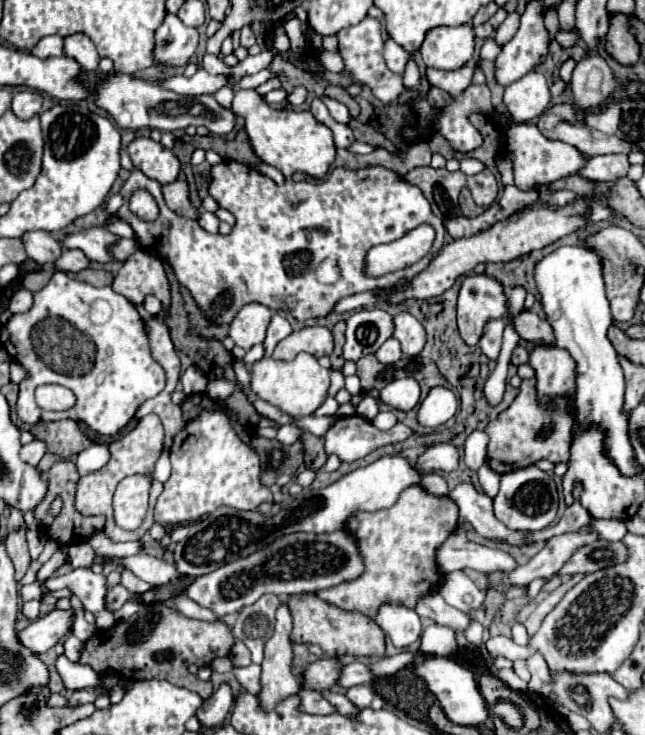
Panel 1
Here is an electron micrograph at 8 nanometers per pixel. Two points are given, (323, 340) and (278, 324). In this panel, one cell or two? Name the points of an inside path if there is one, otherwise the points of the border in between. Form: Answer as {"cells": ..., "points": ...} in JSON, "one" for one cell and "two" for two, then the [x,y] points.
{"cells":"two","points":[[271,356],[273,354],[273,351],[275,350],[275,347],[277,347],[277,345],[283,339],[285,339],[287,335],[290,335],[294,330]]}

